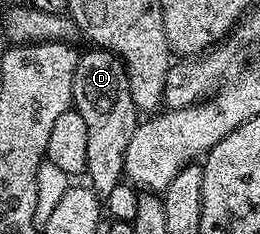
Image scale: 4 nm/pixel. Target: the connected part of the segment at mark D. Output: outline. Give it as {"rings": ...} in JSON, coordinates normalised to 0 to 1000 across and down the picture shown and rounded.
{"rings":[[[323,209],[308,226],[281,308],[273,432],[312,513],[327,513],[327,564],[342,577],[327,667],[331,774],[369,829],[408,838],[477,774],[481,632],[496,632],[496,598],[527,534],[527,462],[512,444],[496,325],[469,256],[415,214],[335,209],[350,214]]]}

